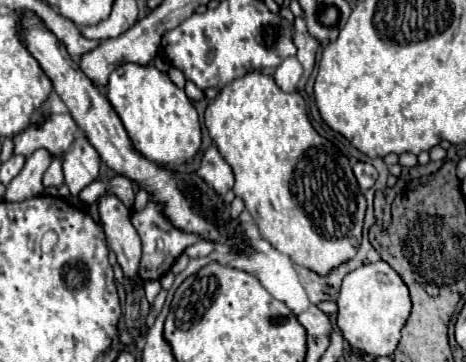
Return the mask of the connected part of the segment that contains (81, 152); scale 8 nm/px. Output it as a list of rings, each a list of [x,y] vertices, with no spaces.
[[[85,136],[77,138],[63,160],[63,176],[65,184],[69,186],[73,196],[79,196],[79,192],[97,180],[99,176],[101,158],[97,150],[89,144]]]

